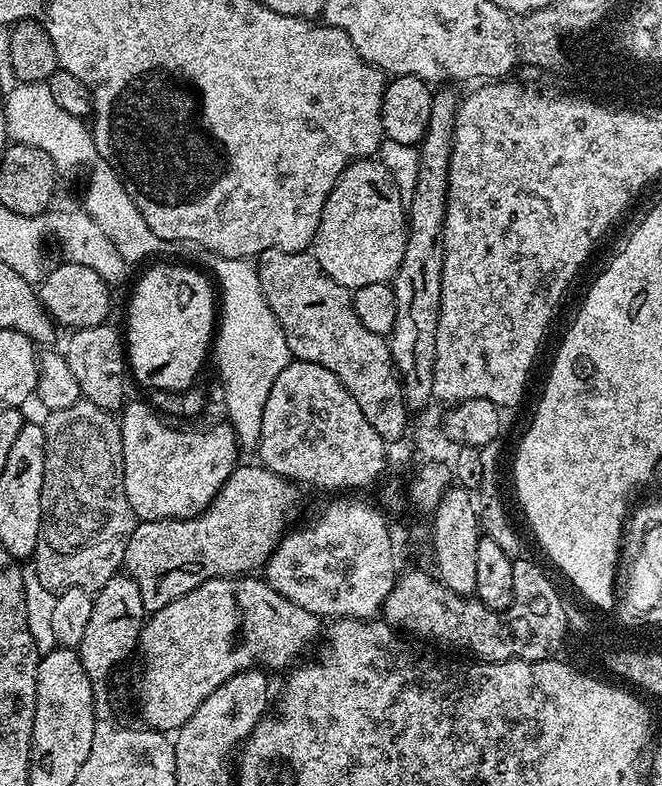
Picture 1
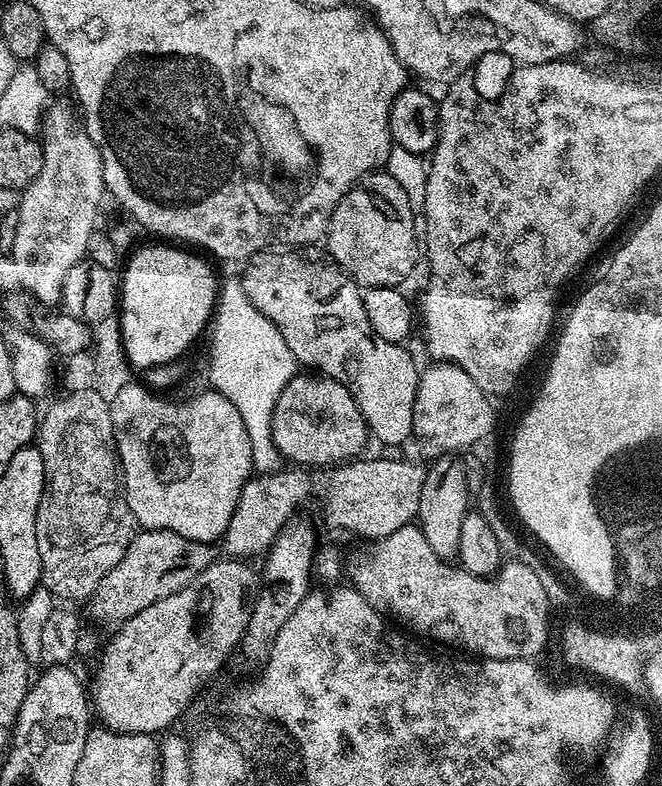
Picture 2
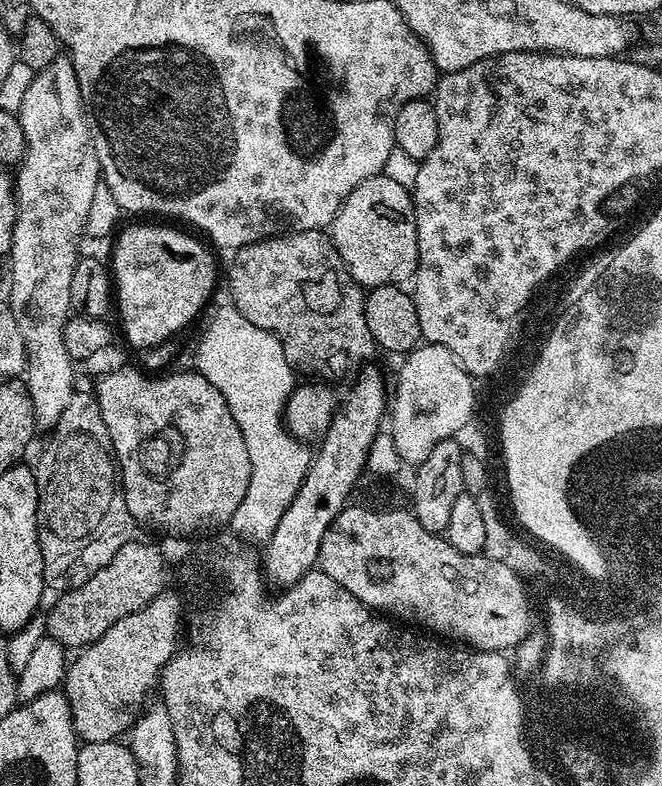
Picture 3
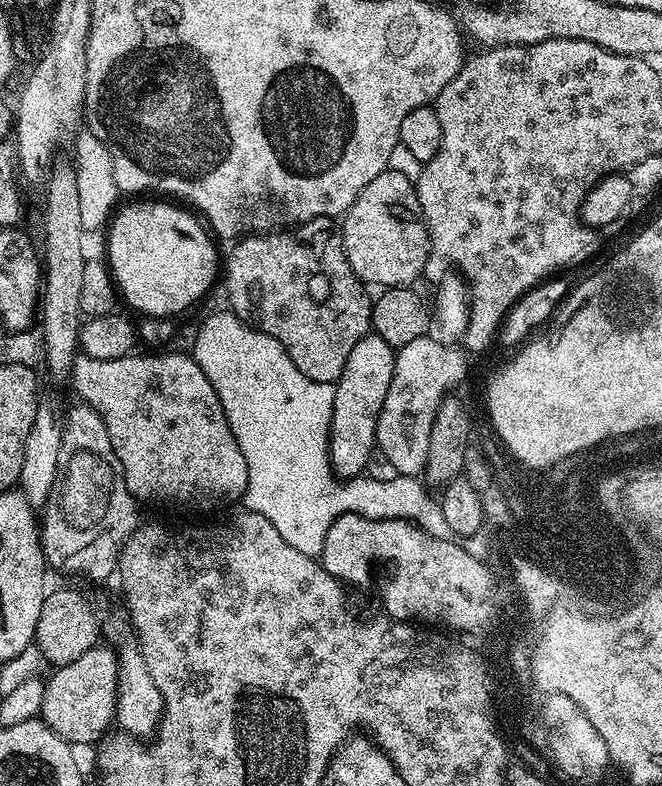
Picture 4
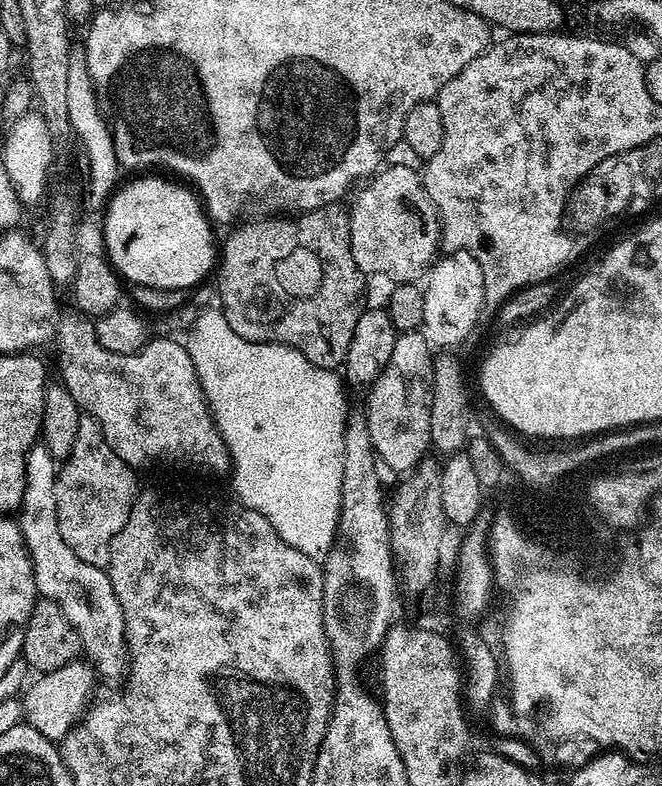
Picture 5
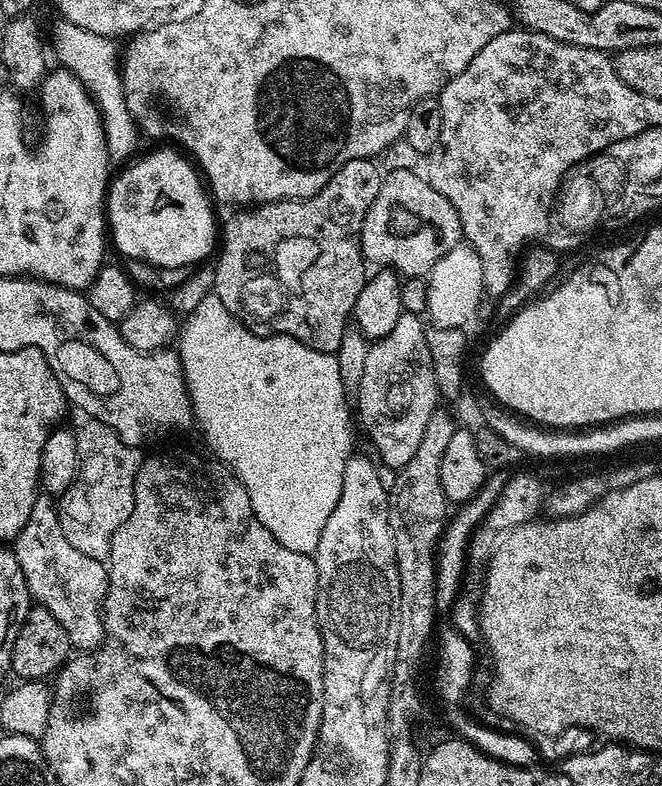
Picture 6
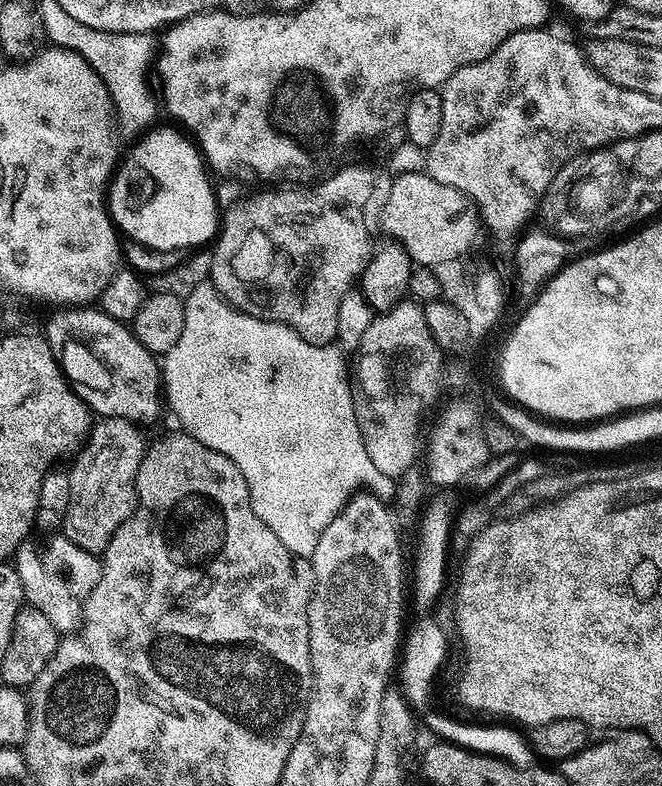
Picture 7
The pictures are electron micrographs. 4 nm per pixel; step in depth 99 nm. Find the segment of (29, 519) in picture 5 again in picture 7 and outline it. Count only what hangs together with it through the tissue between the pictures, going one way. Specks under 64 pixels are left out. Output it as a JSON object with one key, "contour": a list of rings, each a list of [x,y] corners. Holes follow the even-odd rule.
{"contour":[[[63,534],[51,537],[41,552],[35,552],[31,543],[21,544],[14,557],[14,567],[22,582],[24,599],[31,607],[42,610],[42,614],[56,628],[57,633],[71,634],[80,627],[84,615],[84,603],[100,580],[102,564],[93,553],[74,546]]]}

